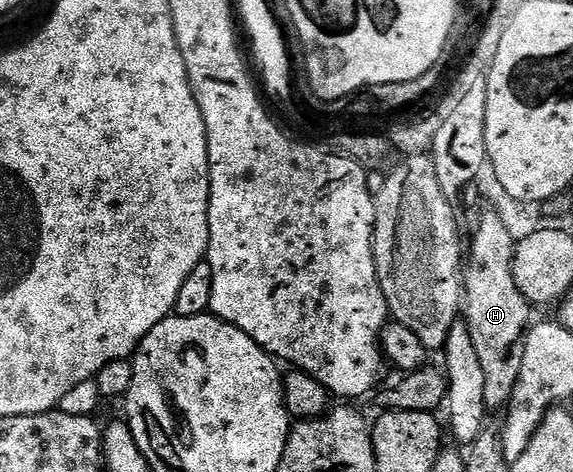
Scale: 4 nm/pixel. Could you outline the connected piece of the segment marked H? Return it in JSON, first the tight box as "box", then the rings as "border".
{"box":[463,215,531,412],"border":[[[485,215],[477,232],[473,235],[473,244],[468,244],[467,258],[463,263],[463,322],[471,333],[471,342],[475,345],[475,354],[479,357],[479,365],[483,368],[483,401],[486,412],[501,411],[510,406],[515,385],[519,381],[521,368],[521,348],[523,340],[531,326],[529,311],[531,305],[519,293],[519,285],[515,285],[513,276],[513,249],[515,238],[509,227],[497,215]]]}

